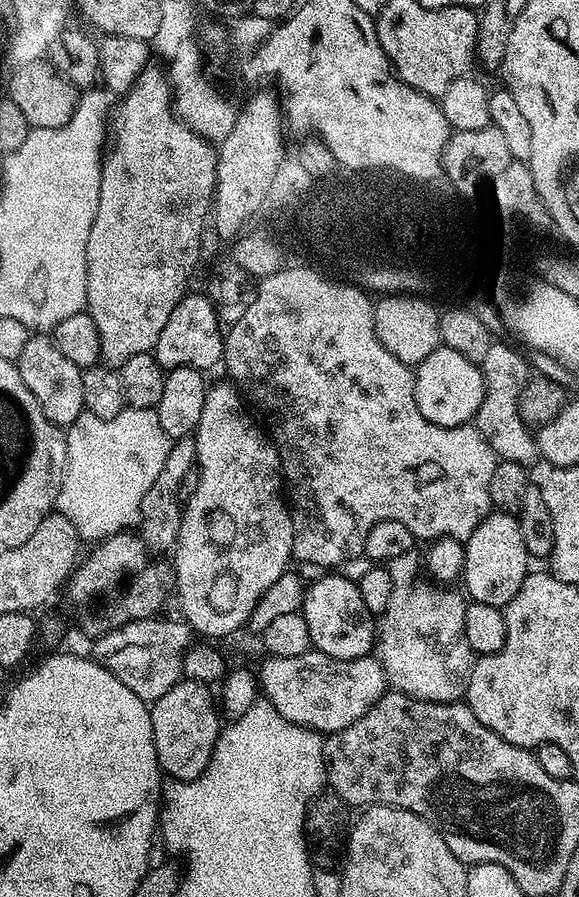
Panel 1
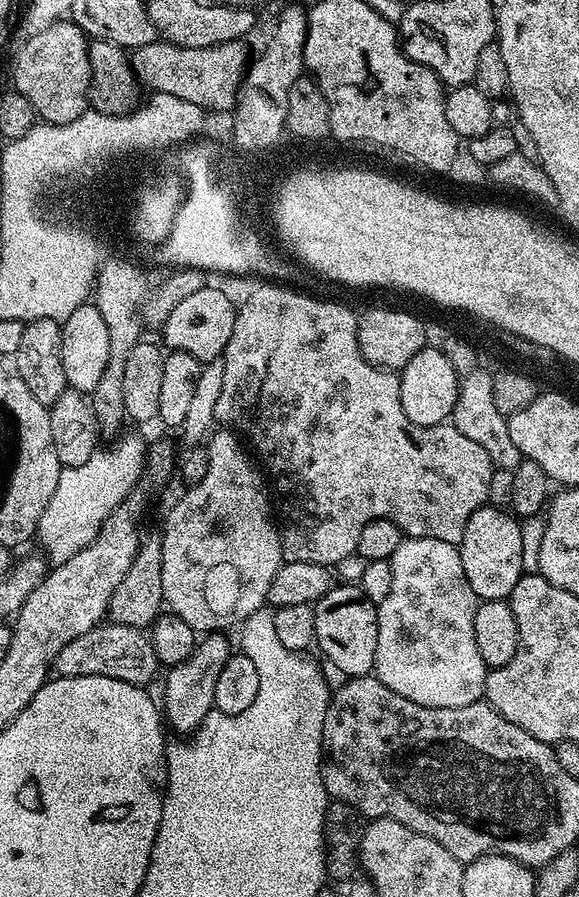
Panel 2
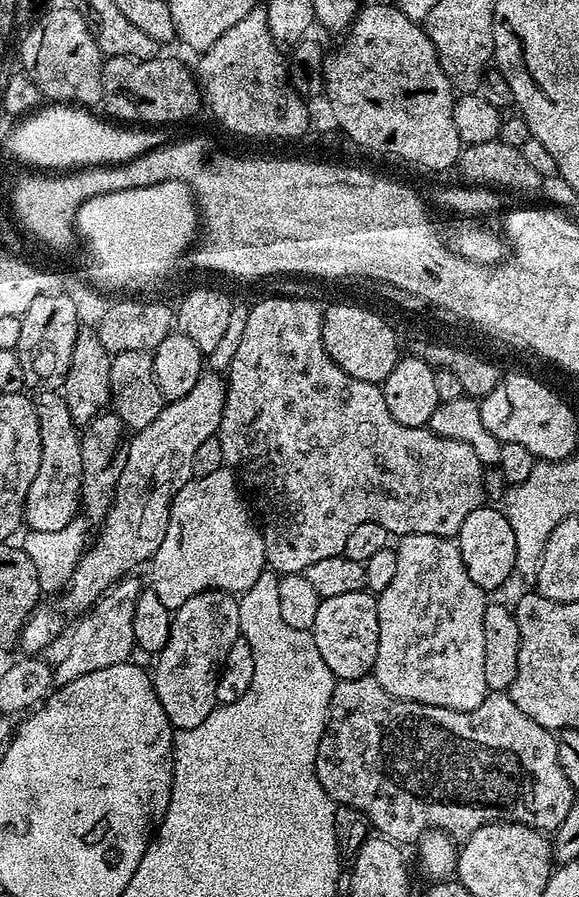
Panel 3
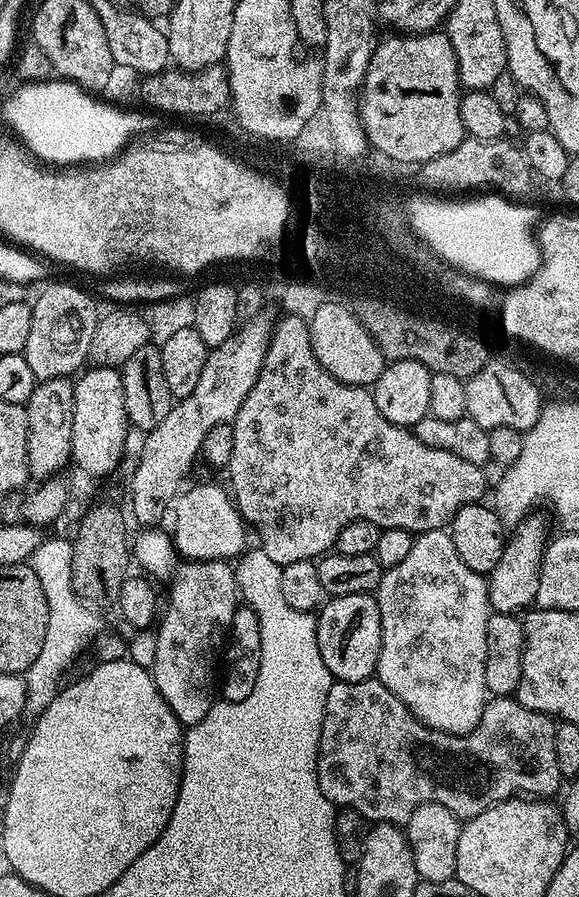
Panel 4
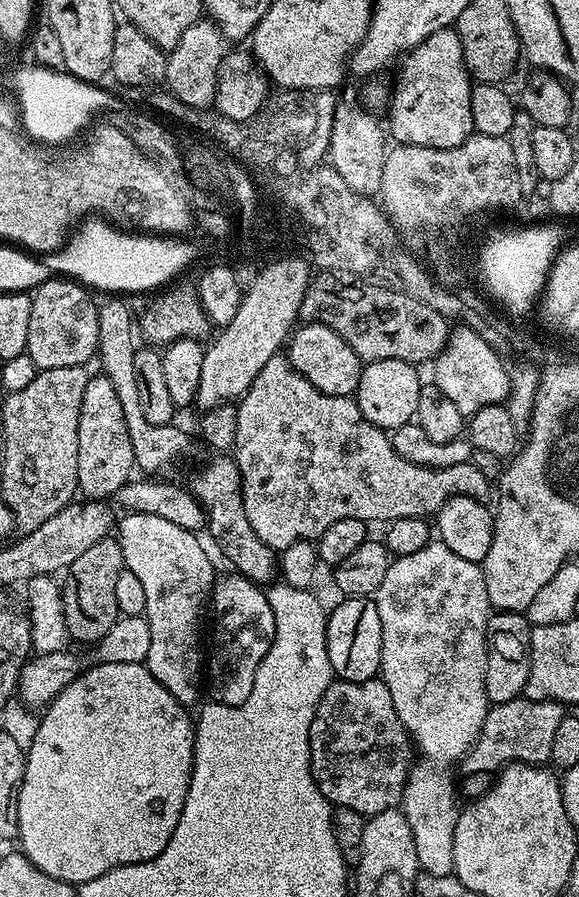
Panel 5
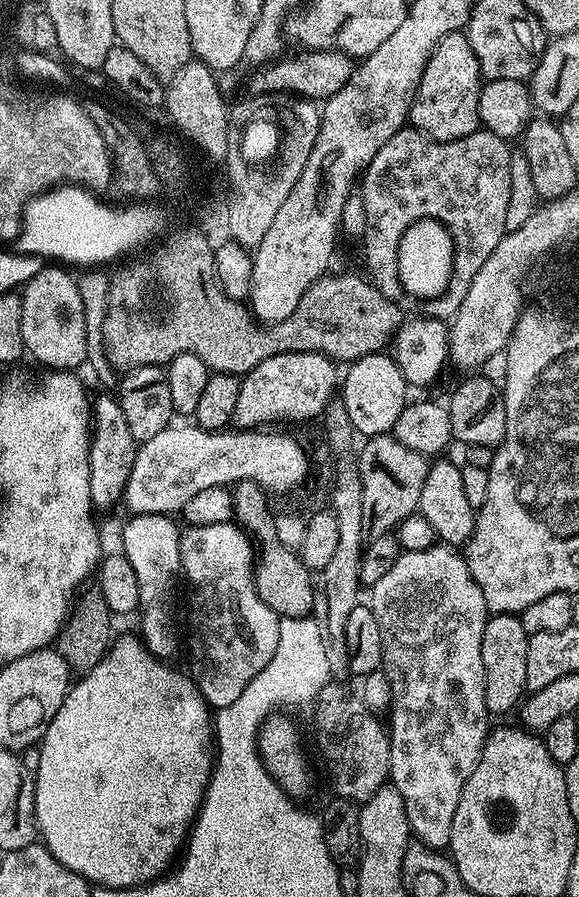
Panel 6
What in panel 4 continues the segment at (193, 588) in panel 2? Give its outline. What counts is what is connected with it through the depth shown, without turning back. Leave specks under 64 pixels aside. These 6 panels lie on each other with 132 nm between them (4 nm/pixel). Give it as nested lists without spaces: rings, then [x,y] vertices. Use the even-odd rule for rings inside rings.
[[[198,484],[189,492],[184,490],[179,493],[174,504],[175,508],[176,529],[171,529],[170,535],[175,547],[183,555],[184,552],[188,555],[185,557],[228,562],[245,551],[246,525],[227,487],[219,488],[216,484]]]

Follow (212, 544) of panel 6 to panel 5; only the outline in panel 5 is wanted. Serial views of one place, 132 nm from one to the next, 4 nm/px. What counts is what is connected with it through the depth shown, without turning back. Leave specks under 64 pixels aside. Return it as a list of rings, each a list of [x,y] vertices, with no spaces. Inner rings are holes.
[[[239,574],[215,577],[210,597],[210,612],[216,615],[217,632],[212,636],[212,649],[206,652],[206,688],[212,691],[211,699],[233,708],[254,690],[254,674],[272,645],[276,634],[274,610],[268,601],[267,591]]]

